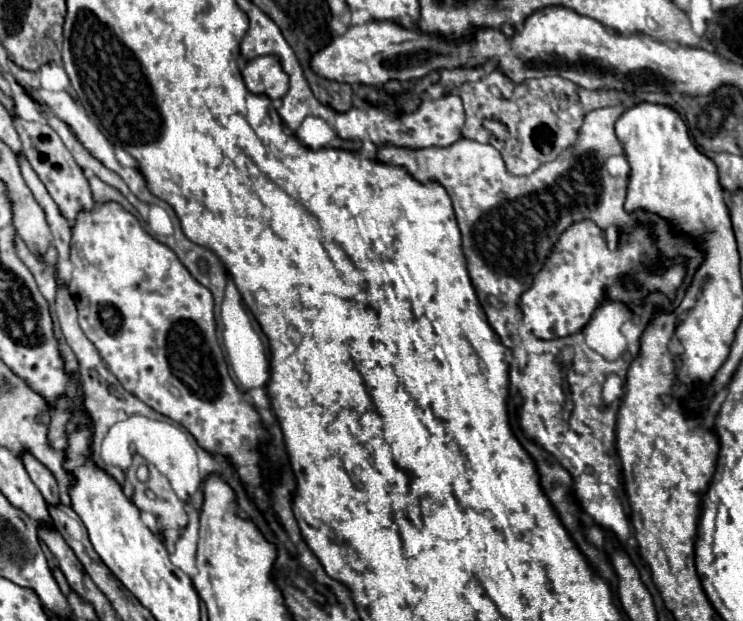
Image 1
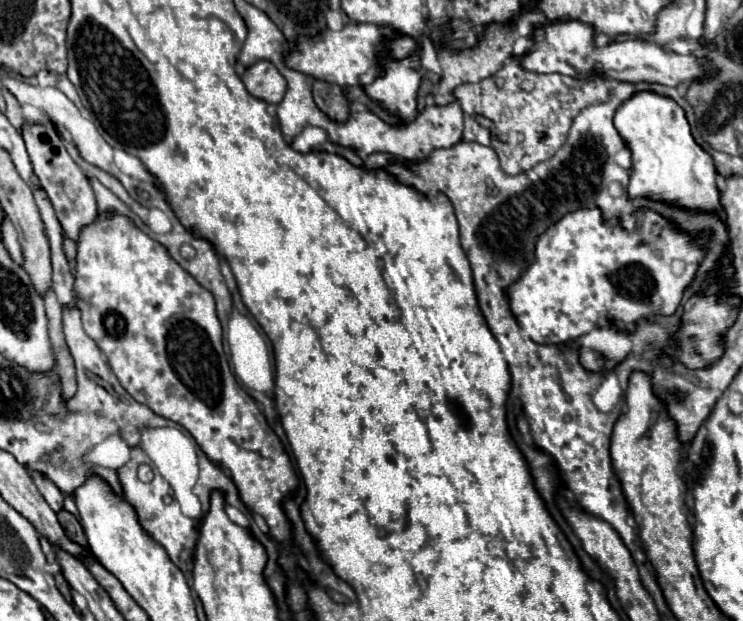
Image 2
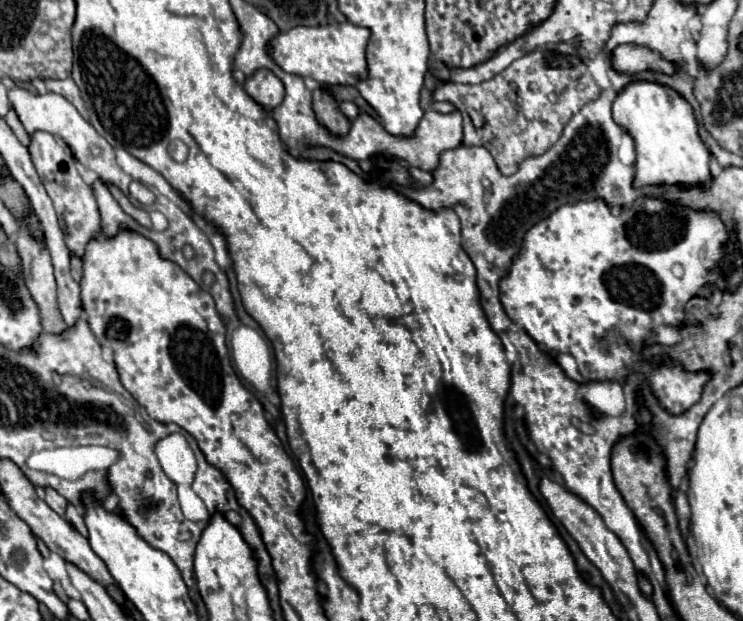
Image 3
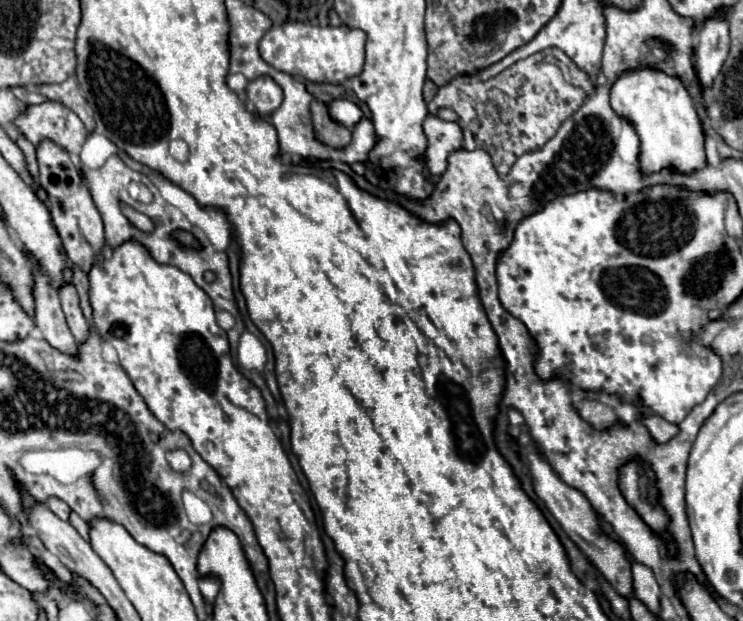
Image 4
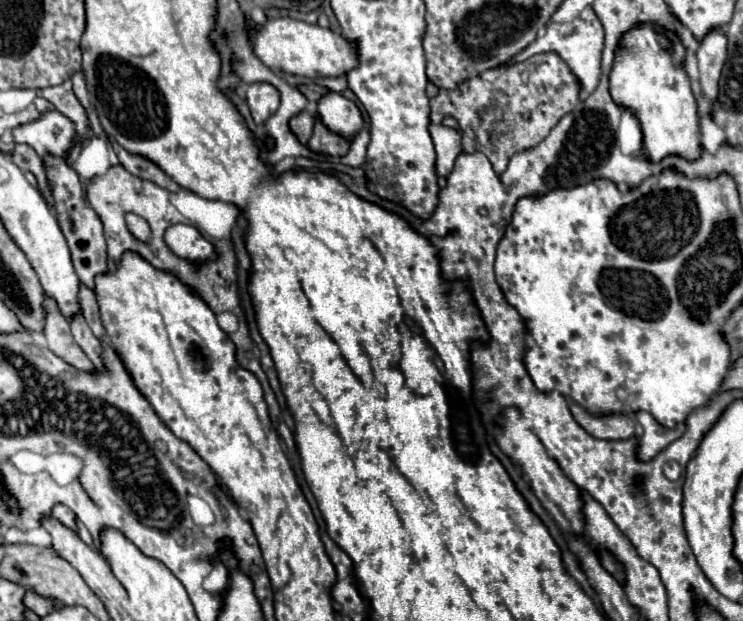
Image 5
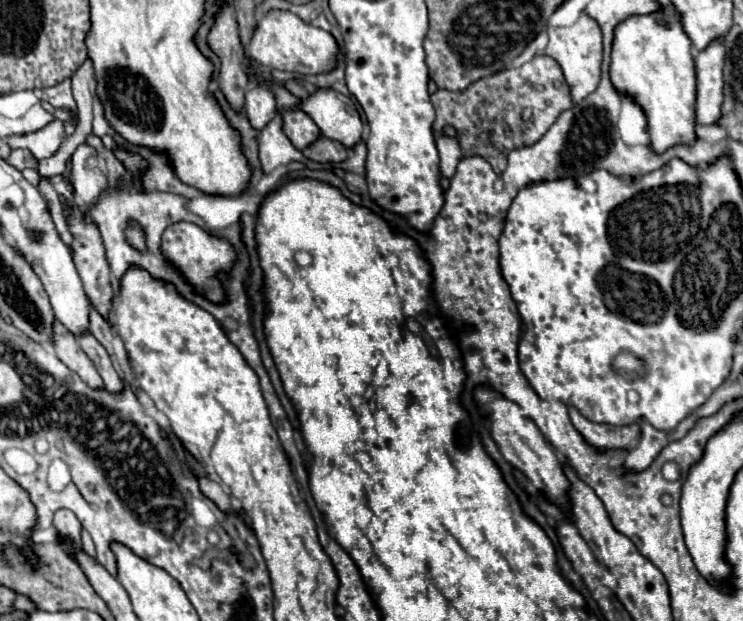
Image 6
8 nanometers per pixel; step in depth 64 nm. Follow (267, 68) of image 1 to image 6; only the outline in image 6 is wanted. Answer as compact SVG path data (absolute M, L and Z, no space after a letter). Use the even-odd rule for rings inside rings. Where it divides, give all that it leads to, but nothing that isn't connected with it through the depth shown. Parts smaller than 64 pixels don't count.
M252 86L246 92L246 116L254 130L262 130L276 116L276 98L264 86Z

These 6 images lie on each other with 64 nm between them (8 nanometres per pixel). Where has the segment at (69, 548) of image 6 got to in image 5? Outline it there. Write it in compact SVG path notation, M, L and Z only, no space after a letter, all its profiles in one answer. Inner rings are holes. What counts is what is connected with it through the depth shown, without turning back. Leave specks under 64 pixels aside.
M62 504L54 506L52 516L54 516L54 518L60 522L60 524L64 524L64 526L68 526L70 530L78 532L78 528L76 528L76 514L74 514L74 512L72 512L68 506L62 506Z

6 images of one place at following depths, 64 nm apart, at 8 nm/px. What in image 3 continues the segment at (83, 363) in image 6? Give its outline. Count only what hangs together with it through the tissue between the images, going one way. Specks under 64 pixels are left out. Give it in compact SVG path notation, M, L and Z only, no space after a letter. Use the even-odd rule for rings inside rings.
M20 226L18 232L20 232L20 238L18 238L16 248L20 252L24 280L32 294L32 300L36 302L40 310L42 328L46 334L60 336L68 330L68 326L58 308L56 280L54 280L54 268L50 262L50 254L46 248L40 248L40 244L36 244L36 240L28 236L24 226Z

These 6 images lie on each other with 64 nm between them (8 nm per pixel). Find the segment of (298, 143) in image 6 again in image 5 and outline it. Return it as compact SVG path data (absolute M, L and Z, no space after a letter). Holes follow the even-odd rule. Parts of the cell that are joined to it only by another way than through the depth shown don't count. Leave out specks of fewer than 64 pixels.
M300 112L290 118L290 130L302 144L308 144L312 136L312 128L314 128L314 118L308 112Z

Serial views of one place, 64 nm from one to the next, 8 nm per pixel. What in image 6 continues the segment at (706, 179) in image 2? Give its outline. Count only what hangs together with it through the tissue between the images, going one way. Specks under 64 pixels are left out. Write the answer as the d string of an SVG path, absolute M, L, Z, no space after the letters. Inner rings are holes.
M658 8L652 14L644 16L628 16L620 22L614 30L614 44L612 44L612 64L610 76L616 90L634 98L642 110L646 112L650 144L656 152L664 152L672 144L690 144L694 140L694 100L696 100L696 76L694 76L694 58L690 52L690 38L684 32L682 20L676 18L676 12L670 8Z

